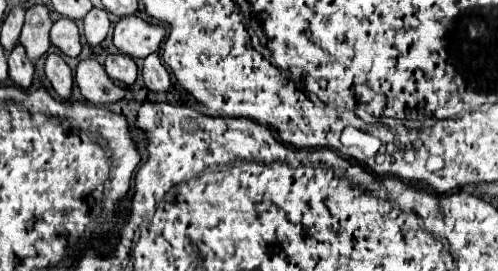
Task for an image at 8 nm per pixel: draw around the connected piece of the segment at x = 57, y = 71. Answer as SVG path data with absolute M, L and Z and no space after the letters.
M48 54L44 70L46 70L46 78L50 80L50 86L58 94L58 98L70 100L70 96L72 96L72 70L64 62L64 58L60 54Z

